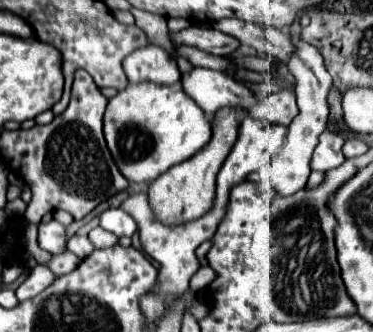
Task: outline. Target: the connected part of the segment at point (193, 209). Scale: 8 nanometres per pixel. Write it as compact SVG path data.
M221 109L213 117L213 139L207 147L203 147L197 155L187 159L185 163L179 163L159 175L149 185L149 205L153 205L153 213L157 213L159 221L165 221L165 225L183 225L185 221L199 219L207 215L215 205L215 177L227 159L235 139L237 139L237 127L243 113L239 109Z

